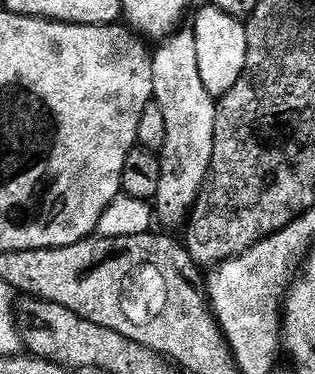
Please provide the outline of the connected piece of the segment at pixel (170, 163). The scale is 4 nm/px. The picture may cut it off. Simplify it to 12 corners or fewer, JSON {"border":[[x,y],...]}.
{"border":[[191,30],[155,49],[166,124],[154,212],[191,213],[214,154],[217,101]]}

